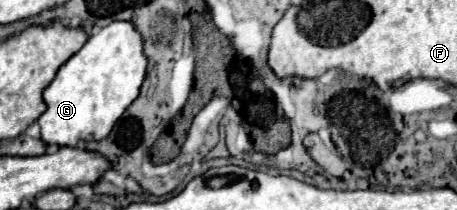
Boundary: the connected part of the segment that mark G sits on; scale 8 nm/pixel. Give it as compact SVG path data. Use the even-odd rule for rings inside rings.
M114 21L84 43L84 47L70 57L44 89L46 111L38 125L42 139L48 145L74 147L78 141L106 139L122 113L140 95L146 79L148 57L144 55L144 39L134 23Z

